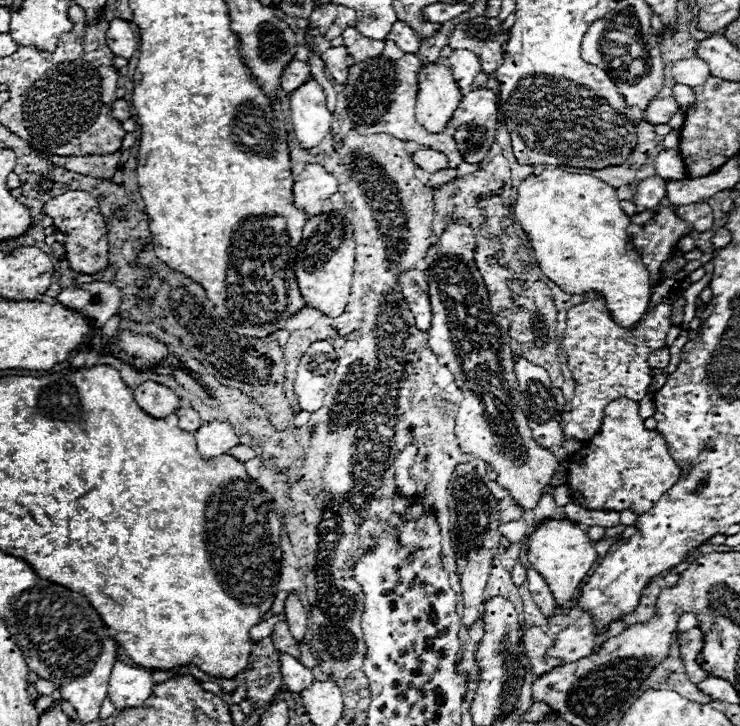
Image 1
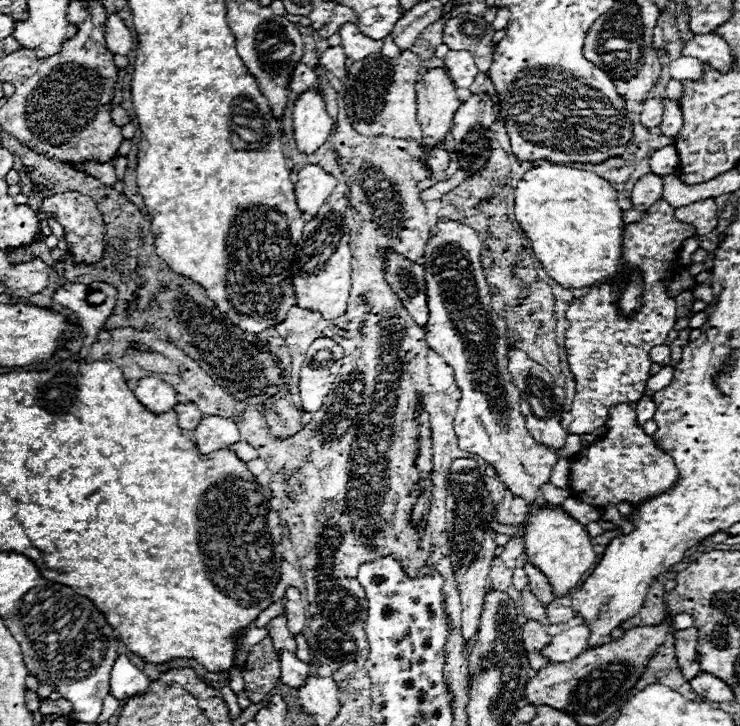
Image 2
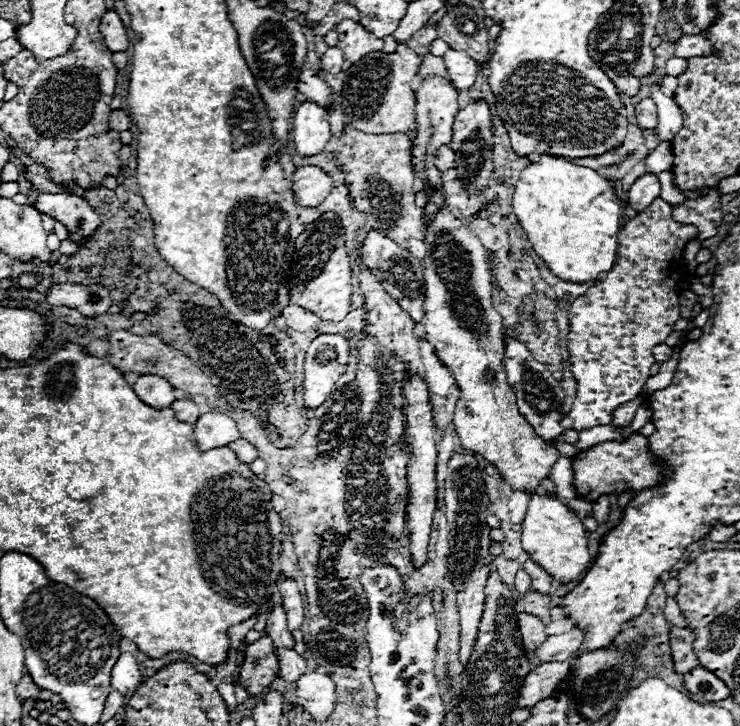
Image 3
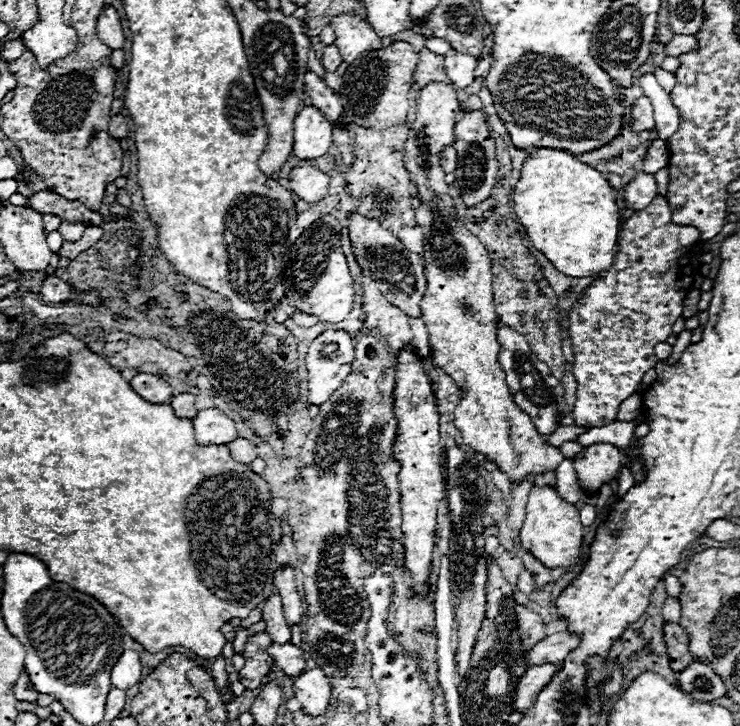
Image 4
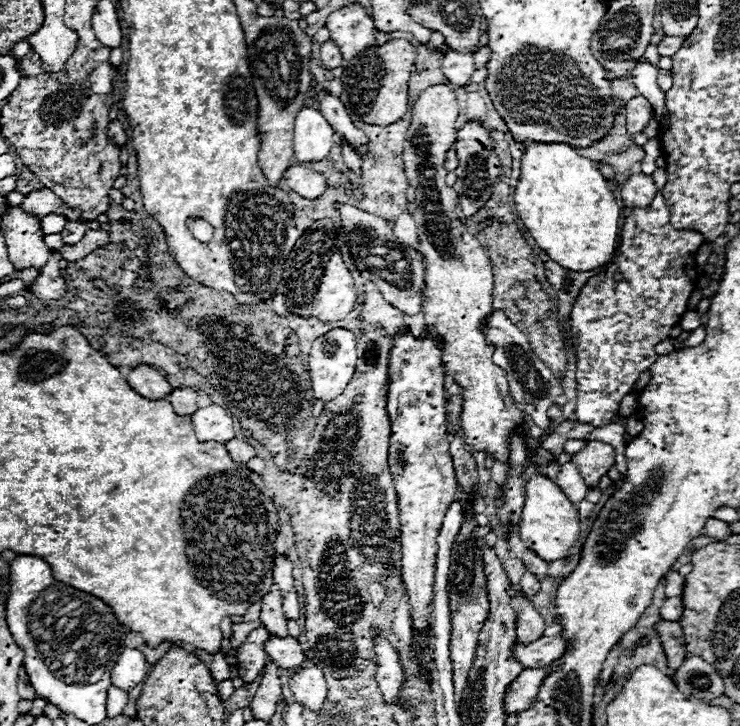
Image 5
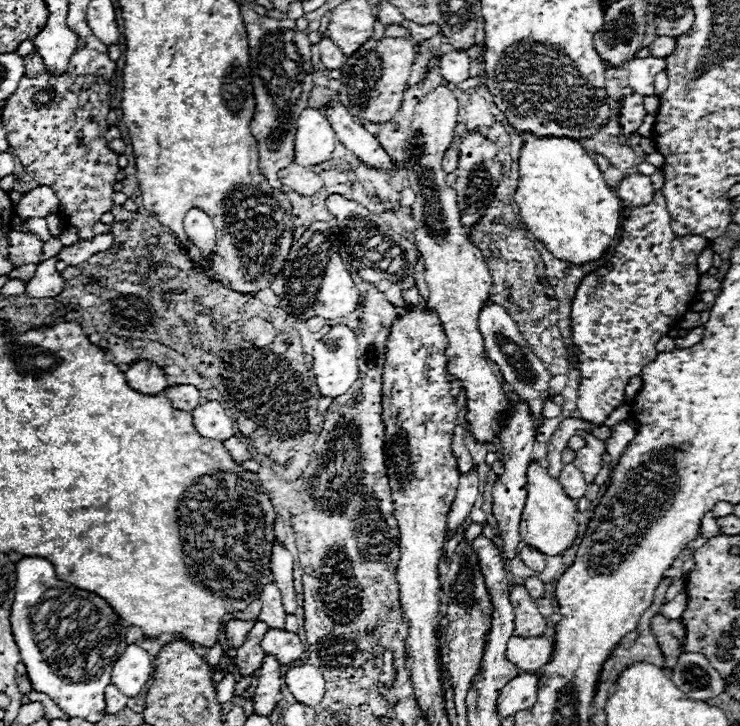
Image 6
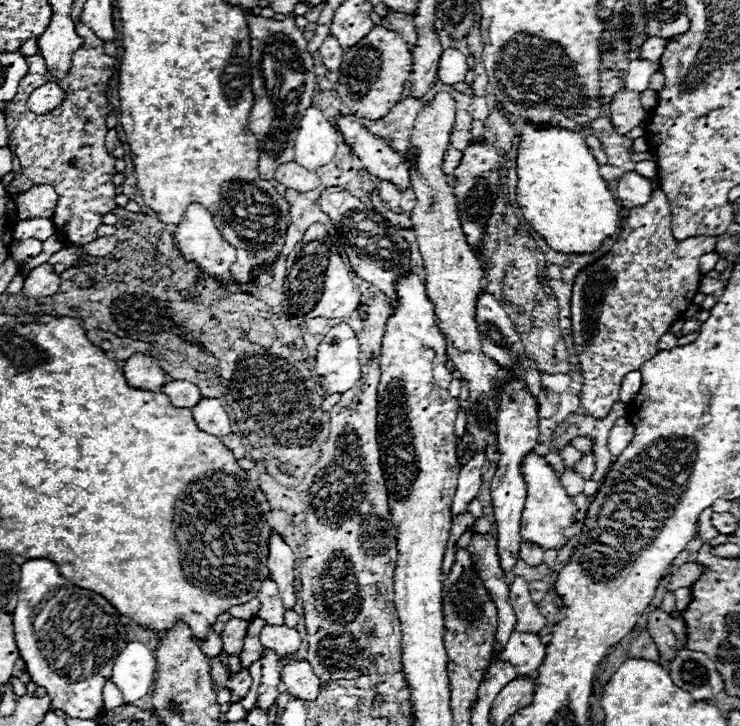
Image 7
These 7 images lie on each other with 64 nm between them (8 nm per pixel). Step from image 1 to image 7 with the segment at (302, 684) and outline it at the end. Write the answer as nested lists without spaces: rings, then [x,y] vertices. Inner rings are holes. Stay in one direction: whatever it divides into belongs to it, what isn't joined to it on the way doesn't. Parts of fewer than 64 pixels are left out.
[[[266,624],[260,632],[260,640],[266,648],[272,648],[280,658],[294,654],[300,646],[298,632],[294,628],[288,628],[286,624],[282,624],[282,626]]]

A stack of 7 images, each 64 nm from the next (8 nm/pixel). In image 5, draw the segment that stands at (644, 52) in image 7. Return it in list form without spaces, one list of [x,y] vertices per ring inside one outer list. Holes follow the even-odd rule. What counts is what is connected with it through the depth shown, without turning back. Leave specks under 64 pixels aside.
[[[664,36],[664,38],[656,44],[658,54],[660,54],[660,56],[672,56],[672,54],[676,54],[676,52],[680,50],[682,42],[684,42],[684,36]]]

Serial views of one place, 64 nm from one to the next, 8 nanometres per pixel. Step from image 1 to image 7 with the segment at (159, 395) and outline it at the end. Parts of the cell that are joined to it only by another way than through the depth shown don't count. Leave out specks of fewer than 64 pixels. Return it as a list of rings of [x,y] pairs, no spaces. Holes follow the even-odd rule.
[[[132,354],[126,364],[122,366],[126,374],[126,382],[132,388],[140,390],[160,390],[160,384],[166,382],[164,370],[158,366],[156,358],[148,354]]]

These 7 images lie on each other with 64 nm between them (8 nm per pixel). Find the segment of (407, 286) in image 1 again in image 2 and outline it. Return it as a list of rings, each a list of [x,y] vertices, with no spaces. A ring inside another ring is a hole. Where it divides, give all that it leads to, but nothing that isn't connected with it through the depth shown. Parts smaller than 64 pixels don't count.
[[[388,252],[386,262],[388,262],[388,268],[384,272],[384,280],[396,292],[402,306],[410,312],[412,320],[424,326],[428,322],[424,268],[396,252]]]

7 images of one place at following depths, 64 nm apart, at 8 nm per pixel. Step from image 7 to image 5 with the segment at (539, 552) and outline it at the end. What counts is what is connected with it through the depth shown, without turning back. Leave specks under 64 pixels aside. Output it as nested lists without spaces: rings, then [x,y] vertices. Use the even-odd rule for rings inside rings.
[[[526,550],[526,554],[522,556],[522,562],[524,562],[524,566],[526,566],[534,576],[538,576],[540,580],[542,580],[542,578],[546,578],[548,562],[544,562],[540,556],[536,556],[536,552]]]

